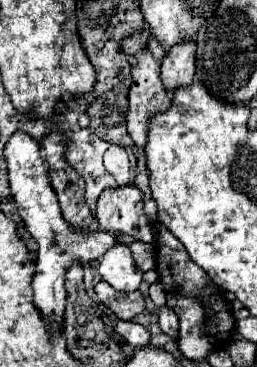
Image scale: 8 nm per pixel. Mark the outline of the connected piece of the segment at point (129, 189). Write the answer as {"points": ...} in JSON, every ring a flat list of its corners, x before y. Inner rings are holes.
{"points":[[135,185,107,187,97,201,101,231,125,233,139,241,153,243,155,231,143,213,143,193]]}

